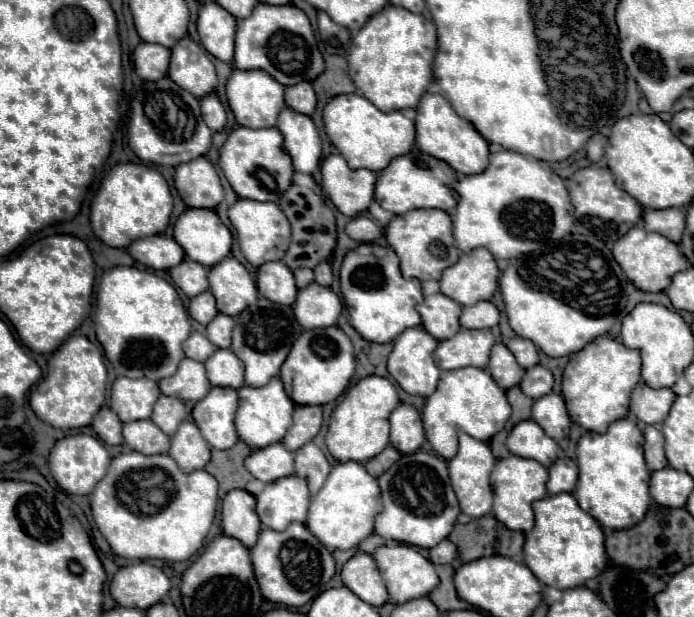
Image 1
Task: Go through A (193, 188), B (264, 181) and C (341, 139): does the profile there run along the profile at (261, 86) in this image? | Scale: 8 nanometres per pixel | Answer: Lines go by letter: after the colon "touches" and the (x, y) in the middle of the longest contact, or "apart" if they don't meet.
A: apart
B: touches (254, 128)
C: apart

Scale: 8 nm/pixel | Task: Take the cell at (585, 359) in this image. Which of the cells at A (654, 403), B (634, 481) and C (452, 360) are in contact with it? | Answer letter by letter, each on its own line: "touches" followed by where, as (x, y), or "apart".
A: touches (629, 396)
B: touches (607, 426)
C: apart

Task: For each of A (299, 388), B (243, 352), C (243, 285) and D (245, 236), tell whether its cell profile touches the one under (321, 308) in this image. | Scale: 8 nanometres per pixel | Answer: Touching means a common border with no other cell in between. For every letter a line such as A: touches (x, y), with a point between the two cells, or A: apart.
A: touches (318, 327)
B: touches (295, 318)
C: apart
D: apart

